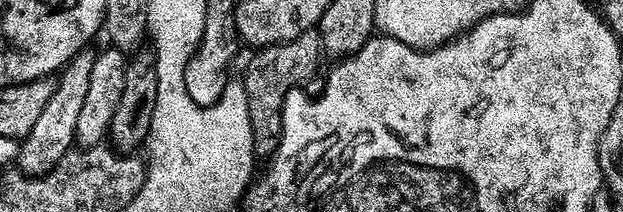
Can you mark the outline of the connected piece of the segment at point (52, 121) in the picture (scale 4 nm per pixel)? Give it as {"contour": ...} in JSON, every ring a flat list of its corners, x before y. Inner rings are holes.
{"contour":[[85,49,64,64,62,72,56,82,54,97,50,97,46,109,42,109,42,117,34,121,34,129,24,136,20,143,18,156,19,170,26,175,46,175,62,161,67,151,73,150,76,143,76,126,78,125,78,113,82,110,82,104,86,98,86,89,90,85,90,69,94,69,96,51]]}

